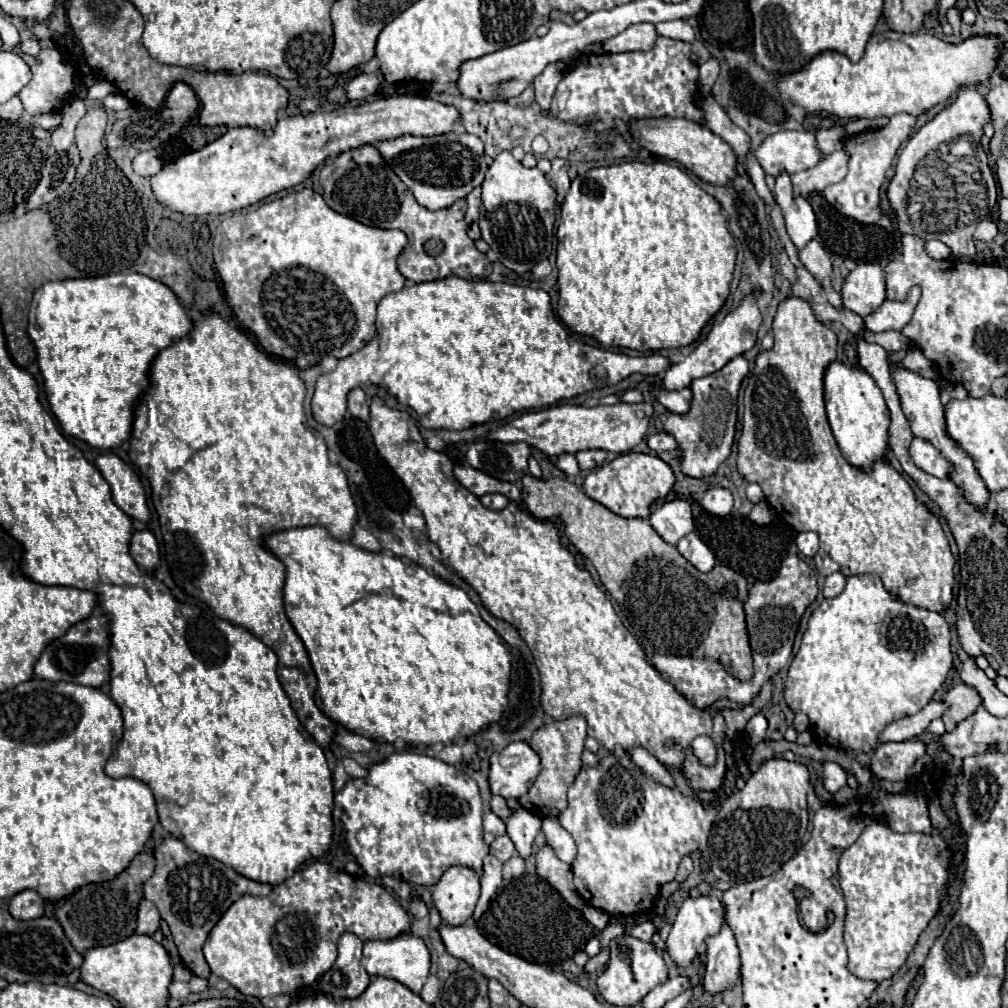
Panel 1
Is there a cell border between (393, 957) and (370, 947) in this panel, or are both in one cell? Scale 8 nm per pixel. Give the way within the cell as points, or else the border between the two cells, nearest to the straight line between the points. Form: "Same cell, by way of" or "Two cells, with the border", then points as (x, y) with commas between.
Same cell, by way of (381, 953)

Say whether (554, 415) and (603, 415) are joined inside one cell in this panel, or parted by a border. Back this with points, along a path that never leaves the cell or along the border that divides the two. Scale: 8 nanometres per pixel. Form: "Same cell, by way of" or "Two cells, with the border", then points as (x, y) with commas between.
Same cell, by way of (579, 411)

